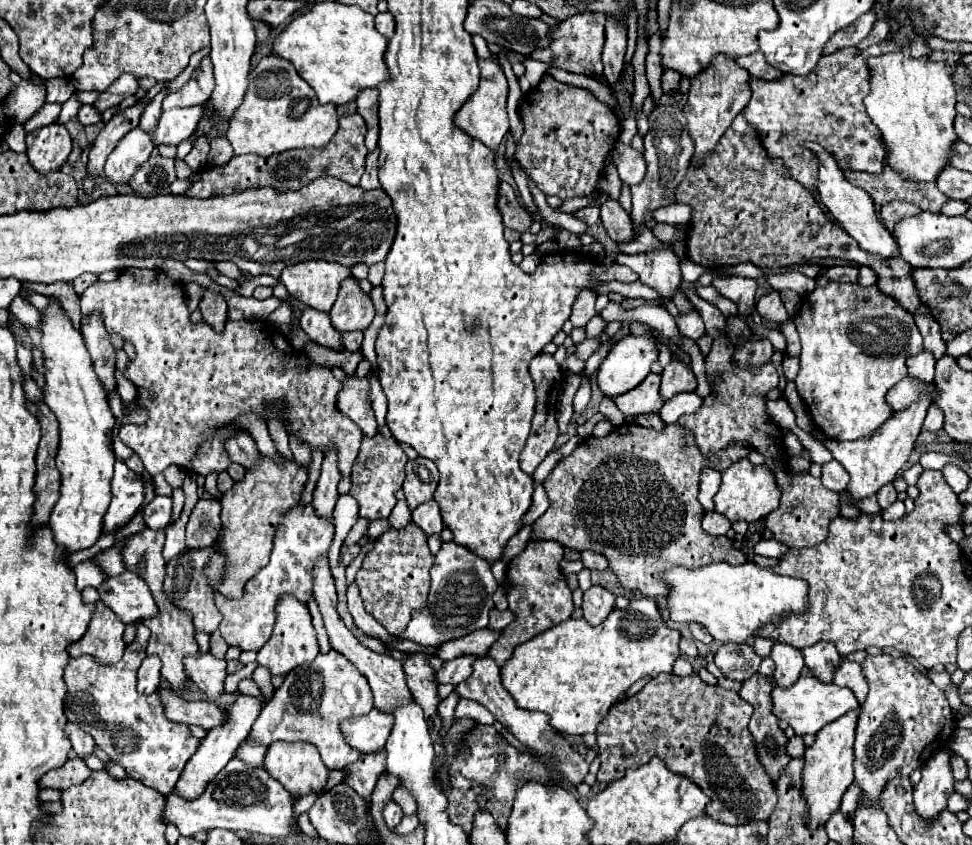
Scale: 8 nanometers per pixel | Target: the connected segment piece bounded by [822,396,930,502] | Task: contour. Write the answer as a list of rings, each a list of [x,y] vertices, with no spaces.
[[[922,396],[916,404],[908,406],[906,410],[894,412],[892,418],[888,422],[884,422],[868,438],[860,438],[854,442],[832,442],[832,440],[822,442],[832,452],[832,456],[848,470],[850,482],[848,482],[846,492],[850,494],[850,498],[854,502],[874,496],[884,484],[890,484],[896,478],[896,474],[900,472],[900,468],[906,464],[906,460],[910,458],[910,454],[914,450],[914,442],[920,434],[928,406],[930,406],[930,400],[926,396]]]

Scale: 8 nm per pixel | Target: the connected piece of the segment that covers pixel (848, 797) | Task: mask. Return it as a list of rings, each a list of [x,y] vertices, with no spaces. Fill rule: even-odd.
[[[853,782],[844,793],[840,804],[840,810],[846,818],[849,818],[854,814],[859,797],[860,788],[858,788],[858,785]]]

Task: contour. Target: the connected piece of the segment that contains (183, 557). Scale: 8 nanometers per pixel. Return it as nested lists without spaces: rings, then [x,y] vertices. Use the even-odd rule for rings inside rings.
[[[186,548],[180,556],[172,558],[166,564],[164,594],[174,602],[176,608],[186,610],[186,612],[192,614],[192,622],[194,622],[196,630],[212,634],[214,630],[218,630],[218,626],[222,622],[222,614],[212,604],[212,594],[208,592],[208,582],[204,580],[204,572],[202,572],[204,560],[208,560],[208,552],[212,552],[212,548],[200,548],[200,550]]]

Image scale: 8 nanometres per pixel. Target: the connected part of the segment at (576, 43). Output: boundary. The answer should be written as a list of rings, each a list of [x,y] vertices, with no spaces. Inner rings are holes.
[[[584,12],[584,14],[570,16],[570,18],[562,20],[560,24],[550,26],[550,32],[548,32],[550,46],[532,52],[530,58],[540,60],[552,68],[562,68],[562,70],[572,72],[572,74],[602,76],[600,56],[602,56],[602,48],[604,48],[604,24],[606,24],[604,14]]]

